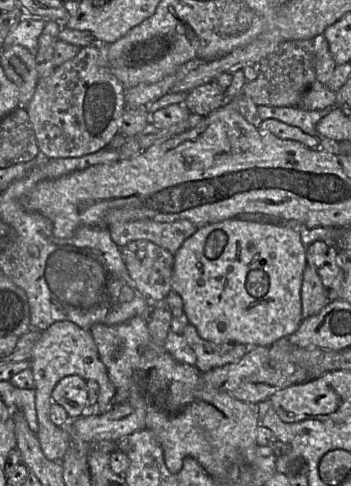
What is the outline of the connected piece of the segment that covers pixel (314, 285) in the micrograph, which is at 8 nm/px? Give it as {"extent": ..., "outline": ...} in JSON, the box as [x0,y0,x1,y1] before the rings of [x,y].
{"extent":[301,265,331,318],"outline":[[[307,265],[301,288],[302,318],[318,314],[331,301],[328,293],[315,269]]]}

